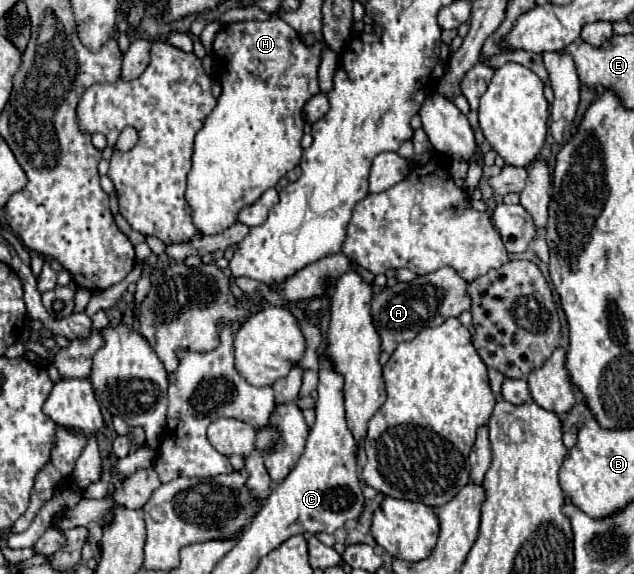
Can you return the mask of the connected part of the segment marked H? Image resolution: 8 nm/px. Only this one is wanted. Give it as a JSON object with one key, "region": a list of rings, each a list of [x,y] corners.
{"region":[[[272,16],[270,20],[244,20],[226,24],[214,40],[214,52],[222,52],[222,94],[216,108],[208,114],[204,126],[196,134],[192,168],[188,172],[186,200],[194,212],[194,224],[202,234],[218,234],[236,222],[238,210],[246,204],[254,204],[262,192],[274,188],[276,182],[300,164],[302,148],[302,108],[306,100],[320,92],[318,88],[318,66],[322,44],[306,46],[296,30],[282,18]]]}

